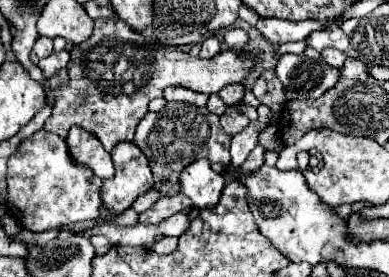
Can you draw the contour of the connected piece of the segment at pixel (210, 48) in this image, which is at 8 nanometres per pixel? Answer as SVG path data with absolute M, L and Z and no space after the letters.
M210 36L202 42L202 50L200 50L200 56L202 58L210 58L210 56L216 56L220 52L220 40L216 36Z

